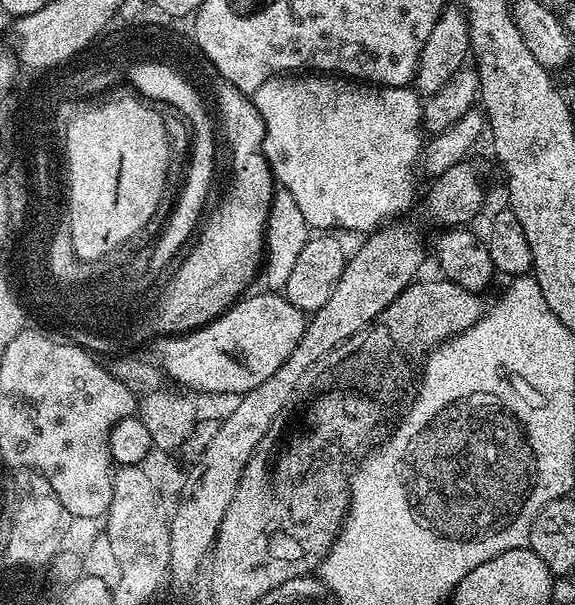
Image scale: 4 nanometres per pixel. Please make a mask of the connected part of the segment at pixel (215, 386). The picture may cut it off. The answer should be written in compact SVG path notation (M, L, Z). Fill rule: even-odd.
M265 292L260 295L243 297L234 303L230 309L198 330L191 330L189 334L166 336L158 346L157 365L163 375L174 382L180 382L192 390L203 390L206 394L247 394L252 388L264 384L272 372L280 368L294 351L302 334L306 330L308 318L298 307L294 307L287 298L278 292Z

